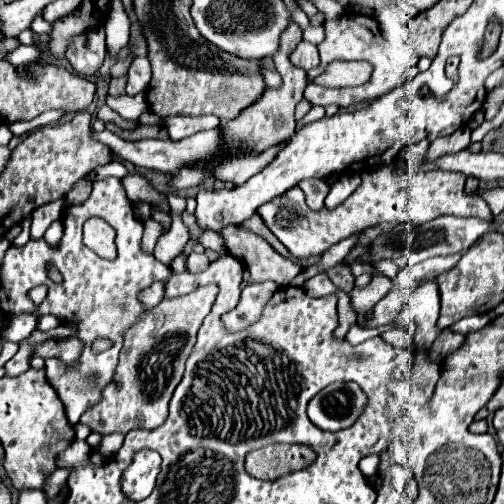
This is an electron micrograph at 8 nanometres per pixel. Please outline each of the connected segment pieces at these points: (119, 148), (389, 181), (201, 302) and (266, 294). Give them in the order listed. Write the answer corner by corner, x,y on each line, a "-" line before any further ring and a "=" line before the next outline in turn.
107,128
103,132
95,132
91,130
91,138
109,146
113,150
113,154
123,160
123,162
131,162
135,166
143,166
143,168
151,168
151,170
159,170
159,172
175,172
179,170
183,164
193,164
193,162
211,162
211,158
217,156
219,150
219,142
221,142
221,134
219,128
215,130
205,130
205,132
197,132
189,138
183,138
179,142
171,142
171,140
137,140
137,142
129,142
123,140
119,136
115,136
113,132
109,132
=
379,166
361,173
361,186
337,208
321,212
309,210
301,188
291,188
283,196
263,204
257,214
263,218
267,228
279,238
279,242
295,258
311,258
329,250
333,244
381,222
429,222
443,214
455,216
477,216
493,220
487,202
479,196
467,196
463,192
463,174
453,172
420,172
417,174
395,174
389,166
=
216,284
197,288
185,296
165,298
159,306
141,314
141,318
125,332
123,348
119,352
119,364
111,382
101,392
101,400
85,410
79,418
97,434
111,434
133,428
157,428
167,420
169,400
173,390
183,378
185,360
197,340
197,330
209,314
218,294
=
273,282
249,284
243,288
241,302
247,302
247,320
251,320
251,324
259,318
263,306
275,294
275,290
277,290
277,284
273,284

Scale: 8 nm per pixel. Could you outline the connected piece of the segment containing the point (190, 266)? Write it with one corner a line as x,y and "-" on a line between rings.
191,252
187,256
187,262
185,262
185,270
195,274
195,272
201,272
209,266
209,258
205,254
197,254
197,252

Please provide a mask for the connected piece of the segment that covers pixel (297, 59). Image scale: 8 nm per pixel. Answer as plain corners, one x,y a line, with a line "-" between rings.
301,40
297,44
297,48
291,52
291,62
295,66
299,66
299,68
304,68
306,71
315,68
319,64
319,54
317,54
315,44

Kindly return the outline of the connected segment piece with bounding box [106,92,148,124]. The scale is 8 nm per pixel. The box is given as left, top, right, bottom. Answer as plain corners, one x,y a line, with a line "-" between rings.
145,92
139,93
136,96
119,96
114,97
108,95
106,104
119,113
123,118
134,121
139,124
139,116
148,106

